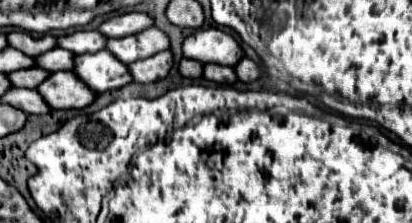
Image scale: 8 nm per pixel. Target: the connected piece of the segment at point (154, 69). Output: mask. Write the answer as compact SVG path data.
M166 50L166 52L160 52L160 54L154 54L146 60L136 60L130 64L130 72L134 76L134 82L142 82L142 84L150 84L150 82L158 82L158 80L164 80L170 70L174 66L174 58L172 58L172 52Z

